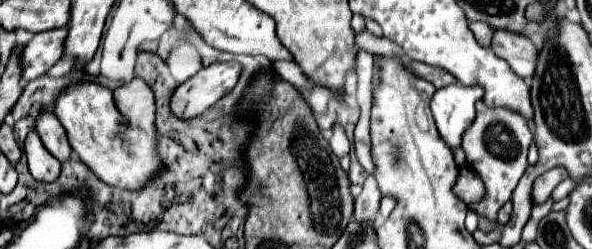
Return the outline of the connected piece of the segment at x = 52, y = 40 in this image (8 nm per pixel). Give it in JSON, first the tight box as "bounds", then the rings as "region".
{"bounds":[22,25,68,81],"region":[[[68,25],[52,31],[42,31],[32,37],[32,41],[22,49],[22,69],[24,77],[22,81],[32,81],[40,75],[44,75],[60,57],[64,51],[64,33],[68,33]]]}

